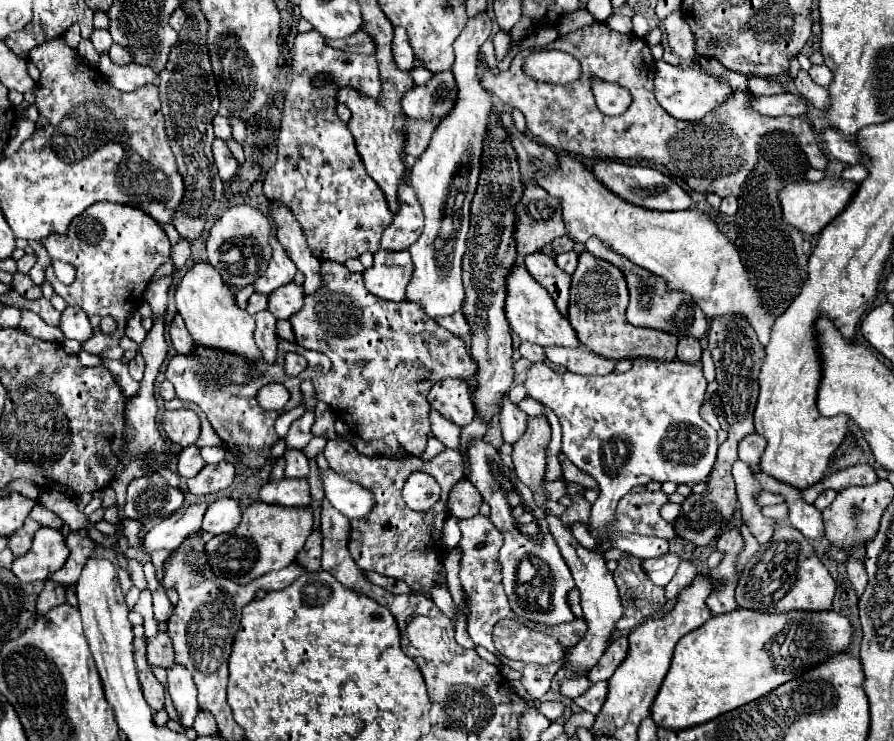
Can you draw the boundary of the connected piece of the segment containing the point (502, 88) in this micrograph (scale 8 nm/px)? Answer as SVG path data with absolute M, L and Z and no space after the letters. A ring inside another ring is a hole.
M590 24L584 28L578 28L562 38L558 38L554 44L550 44L550 48L560 48L568 54L572 54L574 58L578 58L582 62L582 76L580 80L572 82L572 84L554 85L536 81L528 76L522 66L524 66L525 51L520 52L508 70L500 72L500 74L492 74L490 68L482 68L484 74L480 78L480 84L484 86L486 92L498 96L502 102L512 104L514 108L518 108L524 116L526 116L526 126L528 130L546 146L556 148L556 150L566 150L566 152L574 152L578 156L586 156L586 158L602 158L602 160L654 160L662 166L666 166L670 170L672 176L688 176L688 186L700 194L718 194L720 198L724 196L740 196L742 184L746 180L746 176L754 170L754 166L758 164L760 158L760 140L766 134L772 132L788 132L794 134L798 138L798 144L802 148L802 152L808 158L810 168L816 170L826 170L828 166L828 158L820 152L818 148L818 140L816 134L812 130L812 124L808 120L802 118L790 118L790 116L780 116L780 118L768 118L768 116L760 116L756 114L750 106L748 106L748 98L756 98L756 94L748 92L748 94L732 94L732 98L728 98L728 102L724 102L724 106L718 106L716 110L712 110L712 114L708 114L708 118L702 118L700 122L676 122L676 118L668 118L668 114L664 114L664 110L660 110L660 106L656 106L656 98L652 94L652 78L656 72L656 62L654 56L646 44L644 38L636 36L636 34L620 34L610 30L604 24ZM592 78L604 80L604 82L614 82L620 84L622 88L630 90L632 94L632 104L628 106L628 110L620 116L606 116L598 110L596 102L594 102L594 94L592 94Z

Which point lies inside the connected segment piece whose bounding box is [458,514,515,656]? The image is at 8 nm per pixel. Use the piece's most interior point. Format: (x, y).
(479, 568)

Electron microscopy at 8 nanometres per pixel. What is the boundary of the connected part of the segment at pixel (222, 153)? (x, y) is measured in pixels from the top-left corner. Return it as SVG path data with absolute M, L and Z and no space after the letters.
M214 140L214 160L216 160L216 166L218 166L218 172L220 172L220 178L226 182L230 180L236 170L238 170L238 162L236 158L232 156L232 152L228 150L226 142L224 140Z

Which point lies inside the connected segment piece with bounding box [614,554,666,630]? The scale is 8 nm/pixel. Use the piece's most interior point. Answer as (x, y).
(645, 598)

